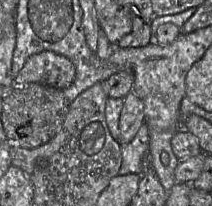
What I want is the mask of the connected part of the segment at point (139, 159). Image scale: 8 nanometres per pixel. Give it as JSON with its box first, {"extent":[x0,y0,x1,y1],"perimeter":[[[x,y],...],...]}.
{"extent":[119,122,149,175],"perimeter":[[[144,122],[135,137],[127,144],[121,144],[122,162],[119,169],[120,175],[129,173],[141,174],[144,161],[149,154],[149,132]]]}

